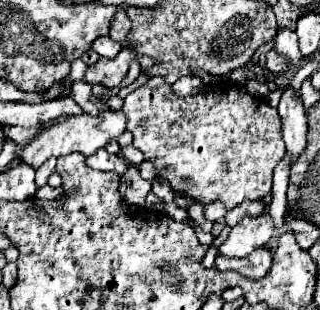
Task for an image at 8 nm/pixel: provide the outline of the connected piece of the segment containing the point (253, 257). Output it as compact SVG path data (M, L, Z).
M259 247L257 251L249 253L247 257L243 259L229 259L229 257L217 257L215 259L215 267L219 271L237 271L241 273L243 277L249 277L249 279L261 279L267 275L269 267L271 267L271 253L269 249L265 247Z

